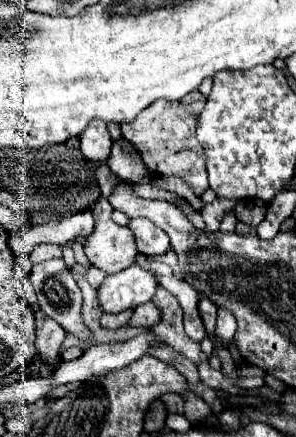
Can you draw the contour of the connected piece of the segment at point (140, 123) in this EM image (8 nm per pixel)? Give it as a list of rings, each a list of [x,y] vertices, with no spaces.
[[[195,90],[191,96],[169,102],[169,100],[157,100],[151,106],[147,106],[139,116],[127,124],[121,126],[123,140],[127,140],[141,156],[143,164],[153,176],[179,176],[185,180],[195,196],[201,196],[209,184],[207,184],[207,170],[203,164],[203,152],[199,148],[199,142],[195,138],[195,126],[201,110],[205,108],[205,96]]]

